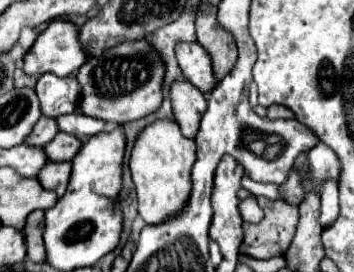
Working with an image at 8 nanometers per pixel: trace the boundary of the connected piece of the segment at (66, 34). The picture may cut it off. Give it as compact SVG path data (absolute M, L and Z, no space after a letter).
M53 20L25 54L25 74L77 74L87 60L87 50L79 40L79 28L69 20Z

